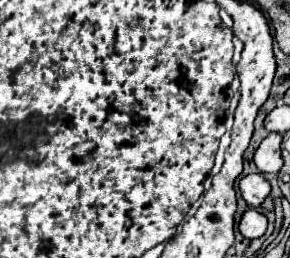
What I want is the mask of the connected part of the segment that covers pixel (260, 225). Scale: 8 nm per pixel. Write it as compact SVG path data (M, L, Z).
M249 209L243 213L239 221L239 233L245 239L257 239L265 233L265 229L267 229L267 219L263 213L259 213L257 209Z

